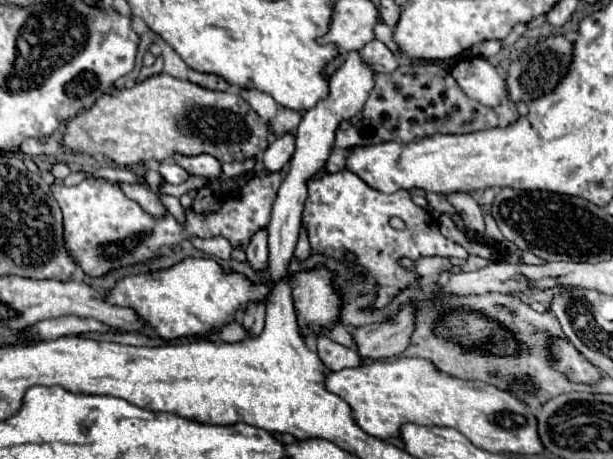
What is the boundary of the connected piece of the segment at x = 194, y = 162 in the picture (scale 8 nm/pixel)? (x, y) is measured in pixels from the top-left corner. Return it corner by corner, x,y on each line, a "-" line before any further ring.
173,154
171,156
175,164
183,166
189,174
203,176
207,180
221,178
221,162
209,154
199,154
199,156
185,156
185,154

